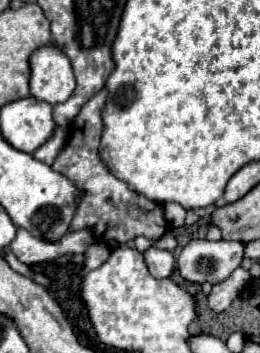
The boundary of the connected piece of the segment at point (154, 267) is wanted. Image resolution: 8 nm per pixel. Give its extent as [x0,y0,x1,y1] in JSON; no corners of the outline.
[145,246,175,278]

